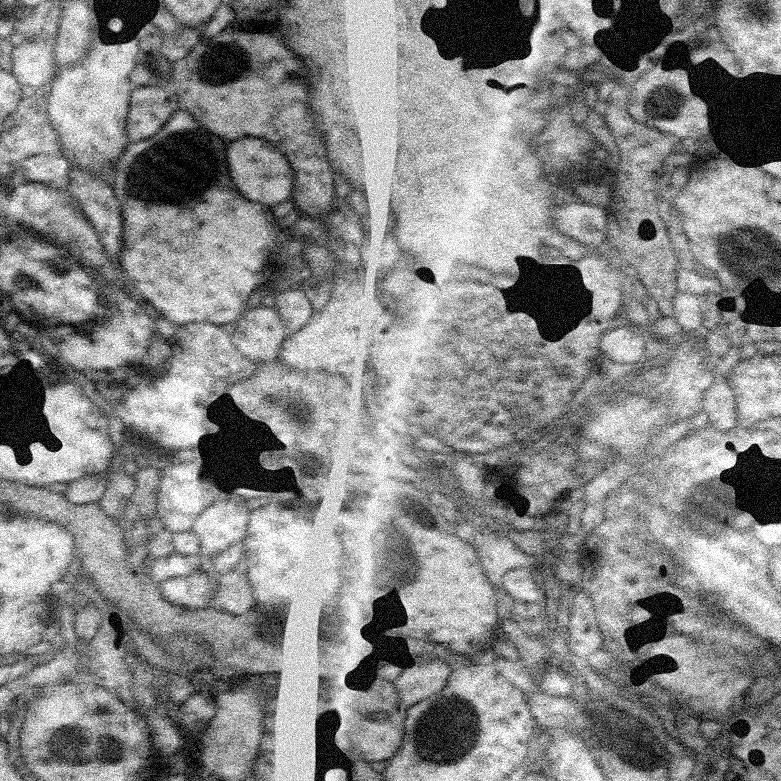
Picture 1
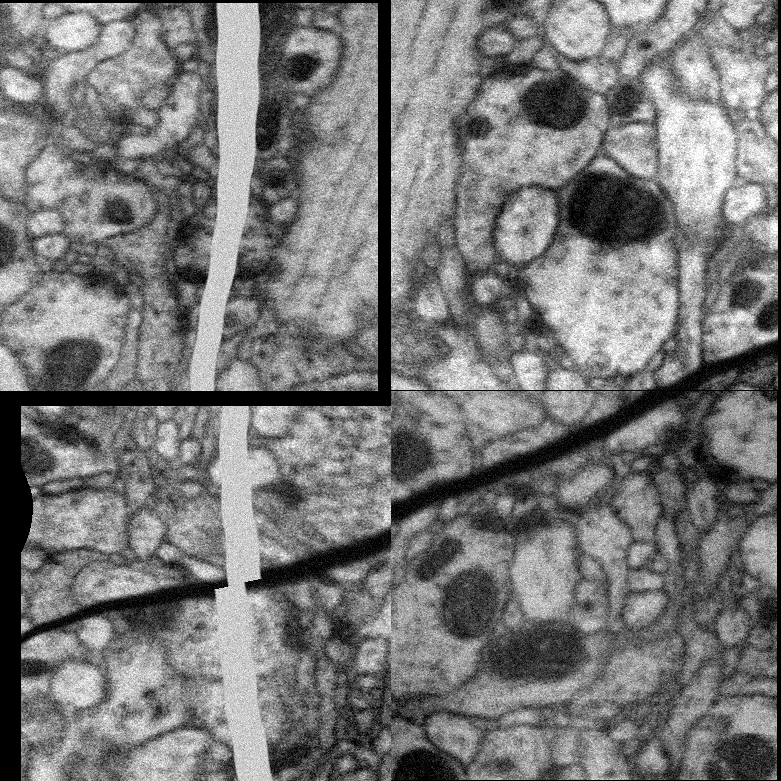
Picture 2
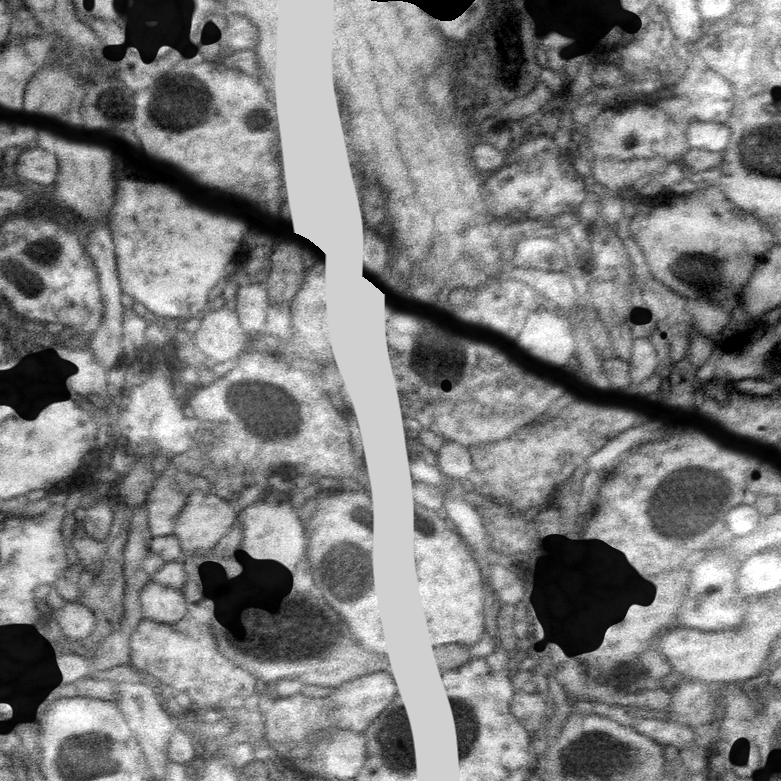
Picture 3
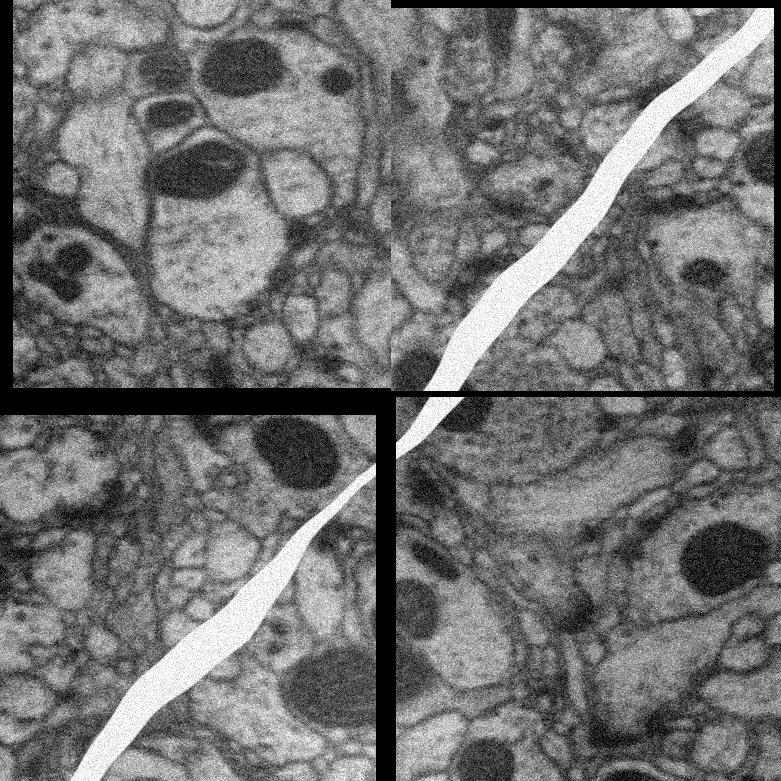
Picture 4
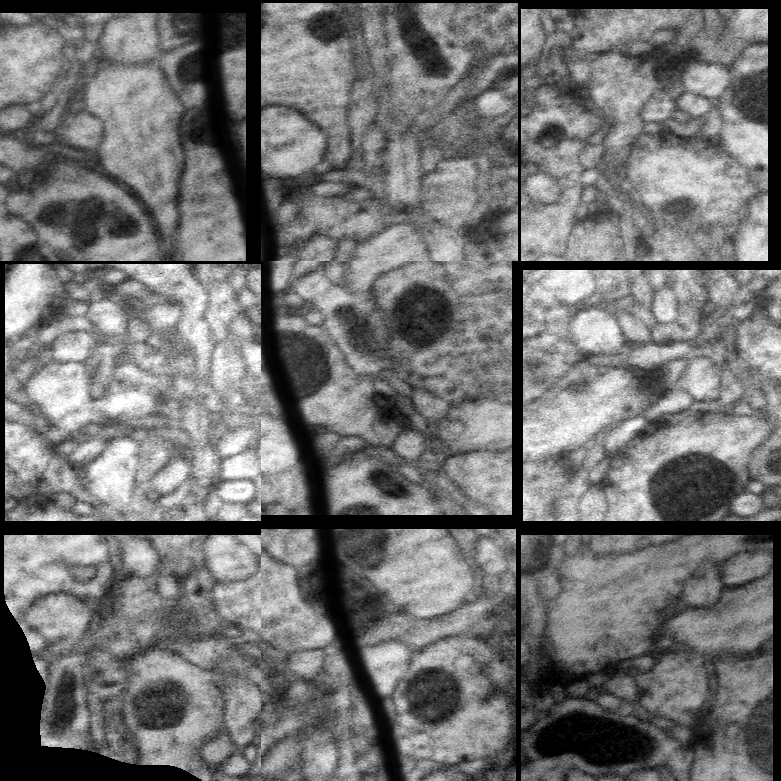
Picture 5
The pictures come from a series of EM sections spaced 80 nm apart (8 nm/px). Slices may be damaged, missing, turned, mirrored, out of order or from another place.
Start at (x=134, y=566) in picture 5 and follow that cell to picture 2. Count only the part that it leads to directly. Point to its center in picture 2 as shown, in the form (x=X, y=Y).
(x=732, y=625)

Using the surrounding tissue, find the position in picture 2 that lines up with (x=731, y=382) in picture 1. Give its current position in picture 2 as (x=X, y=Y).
(x=132, y=512)

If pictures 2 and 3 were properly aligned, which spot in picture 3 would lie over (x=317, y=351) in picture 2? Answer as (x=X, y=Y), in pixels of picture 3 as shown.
(x=467, y=306)

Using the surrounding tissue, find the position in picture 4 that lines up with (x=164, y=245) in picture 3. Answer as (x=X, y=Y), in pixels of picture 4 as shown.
(x=202, y=256)

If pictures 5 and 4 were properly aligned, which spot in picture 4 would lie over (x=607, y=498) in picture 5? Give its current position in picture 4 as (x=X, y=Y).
(x=634, y=568)

